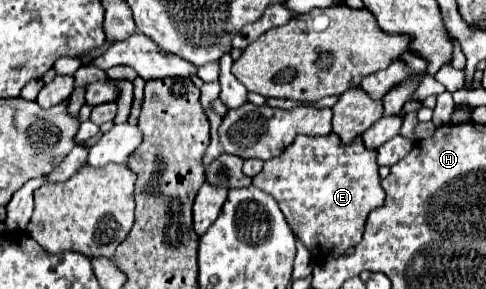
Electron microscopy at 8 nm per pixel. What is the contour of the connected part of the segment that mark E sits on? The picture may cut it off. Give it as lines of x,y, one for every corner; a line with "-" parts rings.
333,132
327,136
299,136
295,138
293,146
289,146
283,154
263,164
263,170
253,178
253,186
271,194
277,200
291,230
309,248
313,258
321,262
327,258
343,256
345,250
359,244
369,212
383,206
385,192
381,188
381,178
377,170
377,152
365,148
361,144
361,138
357,138
351,146
343,146

